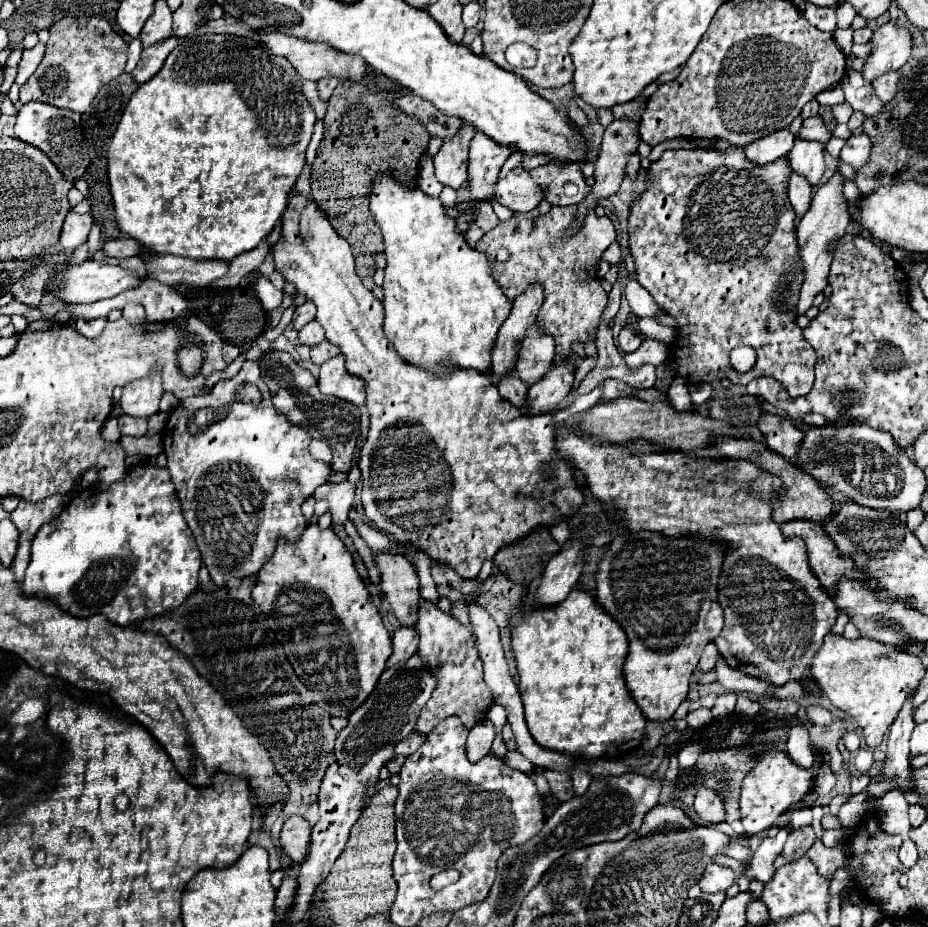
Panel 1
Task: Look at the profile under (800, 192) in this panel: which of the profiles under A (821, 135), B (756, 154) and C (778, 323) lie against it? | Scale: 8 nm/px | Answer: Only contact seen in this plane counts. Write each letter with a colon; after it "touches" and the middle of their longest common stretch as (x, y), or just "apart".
A: apart
B: apart
C: touches (788, 197)

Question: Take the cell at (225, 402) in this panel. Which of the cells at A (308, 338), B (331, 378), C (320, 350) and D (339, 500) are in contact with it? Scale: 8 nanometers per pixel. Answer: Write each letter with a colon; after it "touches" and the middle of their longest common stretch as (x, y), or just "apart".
A: apart
B: apart
C: apart
D: touches (318, 487)

